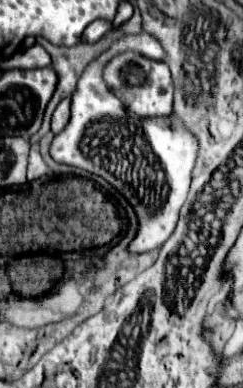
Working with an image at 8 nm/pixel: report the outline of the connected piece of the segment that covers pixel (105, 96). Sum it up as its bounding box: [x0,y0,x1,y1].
[51,31,199,253]

